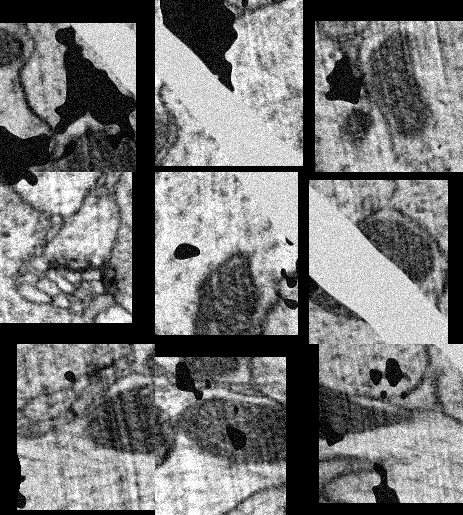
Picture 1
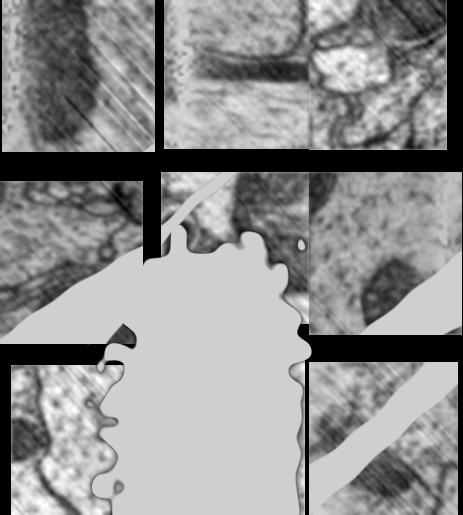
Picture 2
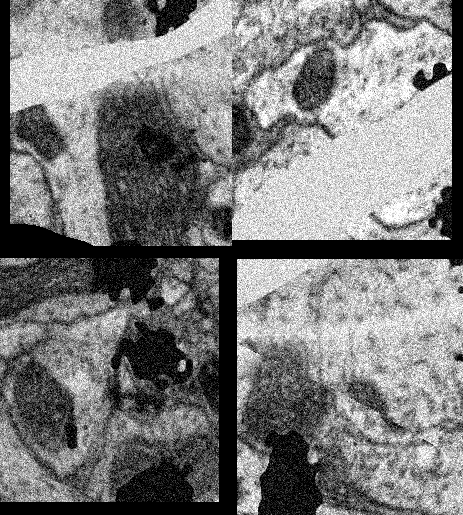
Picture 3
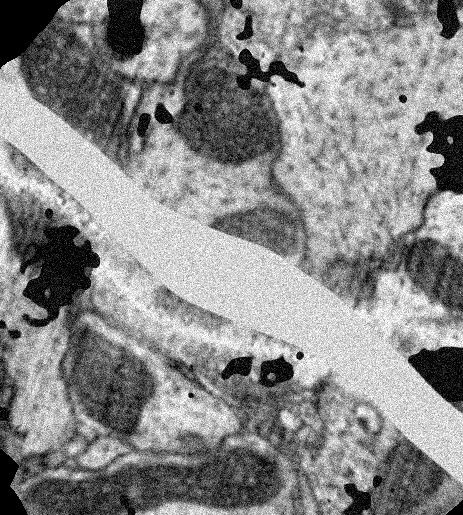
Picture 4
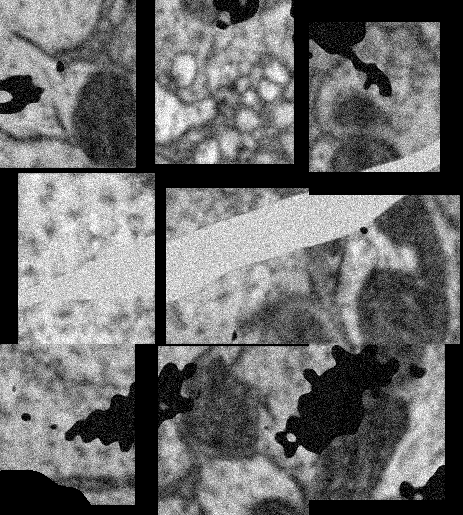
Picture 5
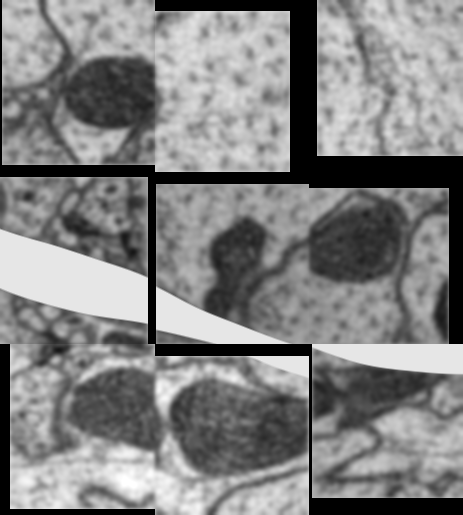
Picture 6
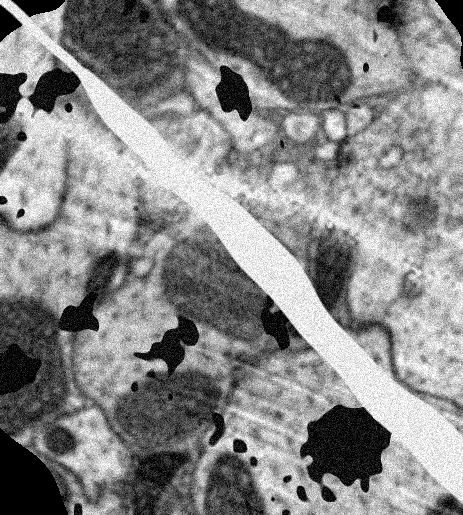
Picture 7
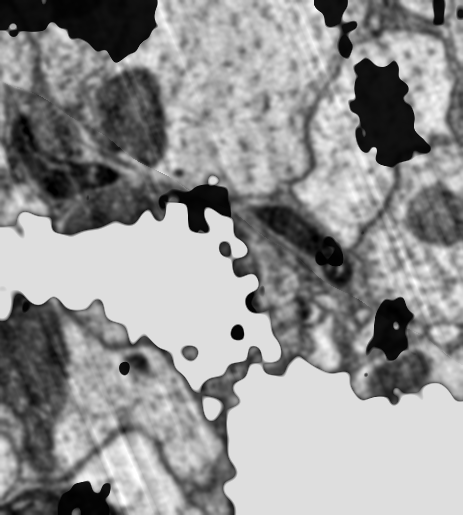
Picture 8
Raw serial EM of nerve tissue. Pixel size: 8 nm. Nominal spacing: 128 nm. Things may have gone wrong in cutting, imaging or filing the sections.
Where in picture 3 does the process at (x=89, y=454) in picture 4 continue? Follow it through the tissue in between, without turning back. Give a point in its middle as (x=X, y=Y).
(x=12, y=342)

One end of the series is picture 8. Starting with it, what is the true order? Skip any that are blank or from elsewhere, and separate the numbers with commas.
8, 7, 3, 4, 5, 6, 1, 2

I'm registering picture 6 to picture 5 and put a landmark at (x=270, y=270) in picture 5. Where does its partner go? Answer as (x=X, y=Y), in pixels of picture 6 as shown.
(x=195, y=242)

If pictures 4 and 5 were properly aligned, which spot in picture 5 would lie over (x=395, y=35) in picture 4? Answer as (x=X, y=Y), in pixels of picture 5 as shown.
(x=23, y=334)

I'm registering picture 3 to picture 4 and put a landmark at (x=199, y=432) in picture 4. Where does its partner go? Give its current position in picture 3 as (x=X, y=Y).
(x=81, y=312)

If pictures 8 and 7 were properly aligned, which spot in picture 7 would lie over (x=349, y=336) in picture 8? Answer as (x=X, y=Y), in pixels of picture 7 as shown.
(x=302, y=136)

